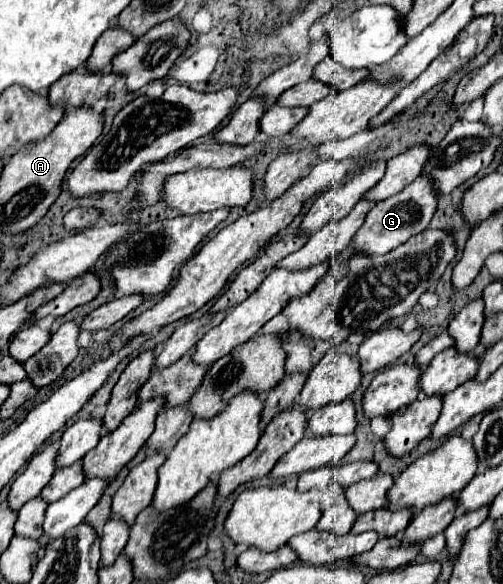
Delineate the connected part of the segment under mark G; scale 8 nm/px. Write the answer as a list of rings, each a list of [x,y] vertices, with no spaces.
[[[421,175],[411,185],[407,185],[403,191],[399,191],[397,195],[379,201],[369,211],[365,223],[355,233],[355,239],[353,239],[351,245],[355,249],[359,249],[363,253],[371,253],[371,255],[373,253],[375,255],[389,253],[391,249],[405,243],[409,237],[425,231],[433,213],[435,213],[435,209],[437,209],[437,191],[433,187],[433,179],[427,177],[427,175]]]

